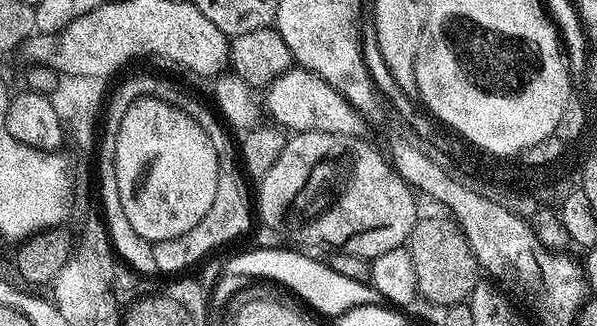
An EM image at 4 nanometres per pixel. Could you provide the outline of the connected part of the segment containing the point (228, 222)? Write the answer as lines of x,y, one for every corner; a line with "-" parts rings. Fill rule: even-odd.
131,76
115,93
110,93
105,104
105,119
101,124
101,135
97,140
97,160
115,160
117,150
117,134
121,134
121,118
125,118
125,110
133,106
135,100
140,100
143,96
152,96
158,100
163,100
167,104
179,108
185,114
189,114
209,134
213,142
213,150
217,150
217,162
219,163
219,173
217,174
217,195
213,197
213,206
209,206
209,214
193,226
193,230
185,230
172,240
157,240
150,245
153,250
153,262
156,273
177,272
173,274
183,274
200,262
206,261
212,255
214,248
219,248
222,244
227,244
230,240
235,240
238,236
243,236
251,228
251,216
253,220
253,192
247,189
249,183
240,161
237,159
237,144
232,133
225,127
224,121
210,107
206,108
199,100
194,100
187,92
182,92
171,80
162,80
159,76

